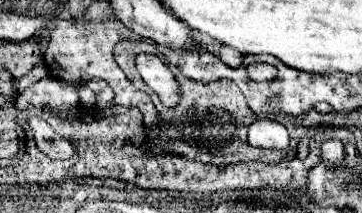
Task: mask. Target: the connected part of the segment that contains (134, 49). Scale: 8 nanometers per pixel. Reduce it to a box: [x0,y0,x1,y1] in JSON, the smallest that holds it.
[114,41,160,85]

